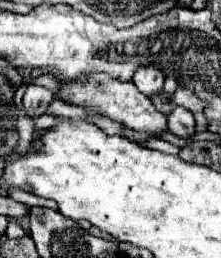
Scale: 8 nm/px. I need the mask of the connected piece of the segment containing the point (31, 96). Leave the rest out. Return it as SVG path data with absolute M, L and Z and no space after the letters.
M29 84L25 90L25 96L23 96L23 106L29 116L41 116L51 100L53 100L53 94L47 88Z

